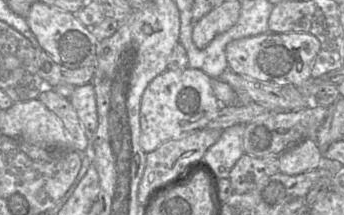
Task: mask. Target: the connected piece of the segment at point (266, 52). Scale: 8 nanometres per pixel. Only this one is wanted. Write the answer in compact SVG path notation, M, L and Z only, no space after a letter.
M267 32L230 42L226 46L226 59L228 69L242 77L283 86L303 86L312 78L312 64L320 47L319 40L308 33Z

